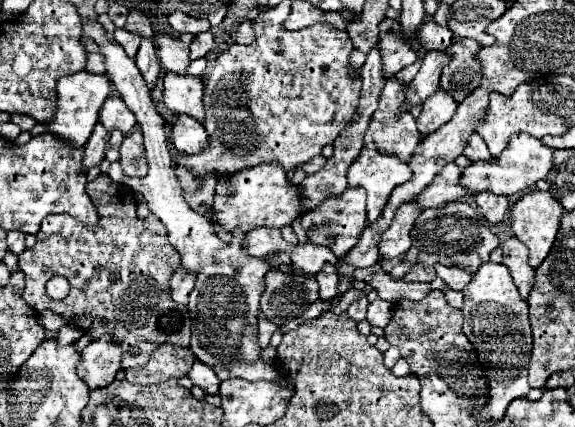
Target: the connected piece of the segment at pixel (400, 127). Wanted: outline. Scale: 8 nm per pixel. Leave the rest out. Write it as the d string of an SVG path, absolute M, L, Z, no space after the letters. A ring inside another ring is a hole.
M392 76L390 80L386 80L382 92L380 92L380 102L378 102L378 110L374 112L372 120L370 120L370 126L364 134L364 142L366 144L374 144L380 152L386 152L390 156L396 156L400 158L402 162L408 162L410 160L410 154L414 152L414 148L422 142L422 136L416 128L416 120L412 118L410 112L404 112L402 116L396 116L398 114L398 108L402 106L402 100L404 100L404 90L402 86L398 84L398 80Z

